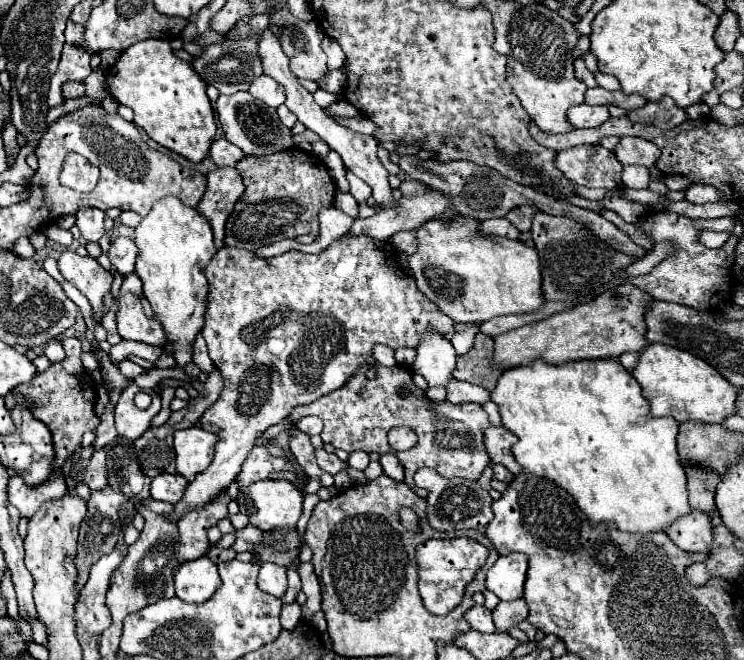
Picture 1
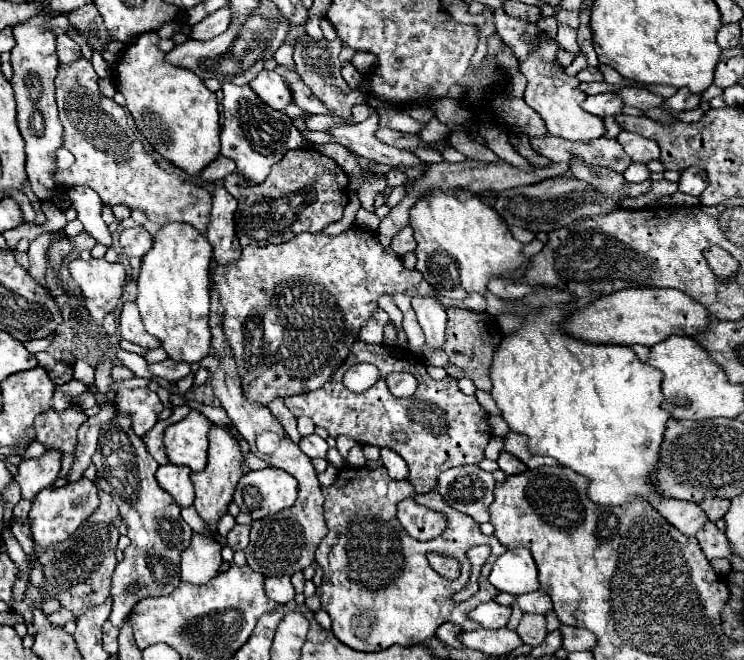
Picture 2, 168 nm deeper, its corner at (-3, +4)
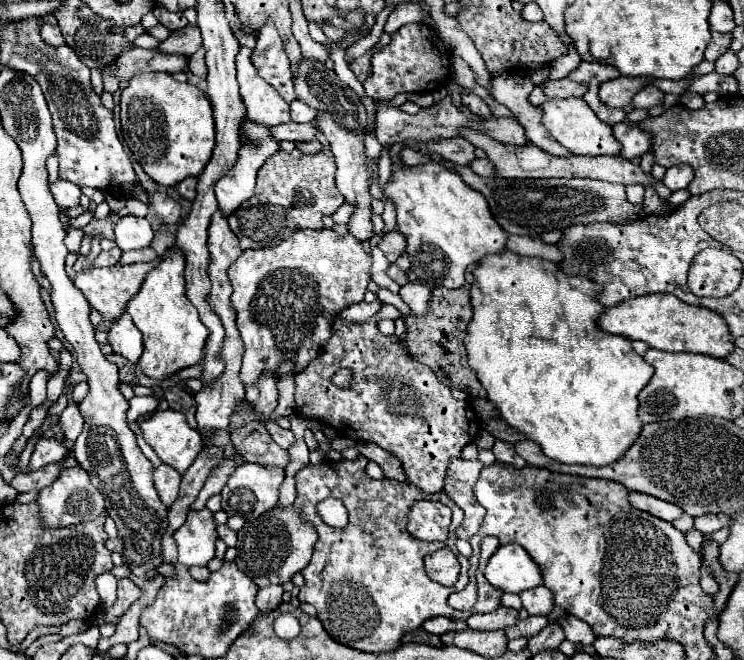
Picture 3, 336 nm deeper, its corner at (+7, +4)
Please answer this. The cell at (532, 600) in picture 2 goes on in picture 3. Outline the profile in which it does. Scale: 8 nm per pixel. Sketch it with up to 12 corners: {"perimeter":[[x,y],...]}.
{"perimeter":[[537,586],[519,594],[523,608],[533,616],[549,616],[553,592]]}

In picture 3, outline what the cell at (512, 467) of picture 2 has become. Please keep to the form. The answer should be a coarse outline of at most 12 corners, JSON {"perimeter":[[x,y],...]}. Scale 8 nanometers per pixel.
{"perimeter":[[495,440],[493,454],[515,468],[527,462],[515,452],[515,444]]}

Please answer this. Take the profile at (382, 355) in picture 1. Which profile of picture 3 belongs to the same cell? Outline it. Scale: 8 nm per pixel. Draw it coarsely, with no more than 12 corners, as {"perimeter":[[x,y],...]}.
{"perimeter":[[361,302],[345,308],[341,318],[365,322],[375,316],[381,302]]}

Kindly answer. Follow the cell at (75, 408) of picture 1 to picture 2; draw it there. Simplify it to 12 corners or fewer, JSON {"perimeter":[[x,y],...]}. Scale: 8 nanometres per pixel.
{"perimeter":[[81,406],[49,410],[35,420],[35,440],[61,452],[61,478],[75,460]]}

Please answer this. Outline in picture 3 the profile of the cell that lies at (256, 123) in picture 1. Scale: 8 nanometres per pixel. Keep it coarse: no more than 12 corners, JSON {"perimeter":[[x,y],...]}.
{"perimeter":[[243,122],[237,164],[217,182],[227,218],[253,196],[257,170],[277,152],[269,128]]}

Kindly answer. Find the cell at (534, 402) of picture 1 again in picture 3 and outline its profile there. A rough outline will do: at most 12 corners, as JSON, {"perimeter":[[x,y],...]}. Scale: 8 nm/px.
{"perimeter":[[509,252],[473,270],[467,362],[563,464],[637,440],[653,368],[601,284]]}

